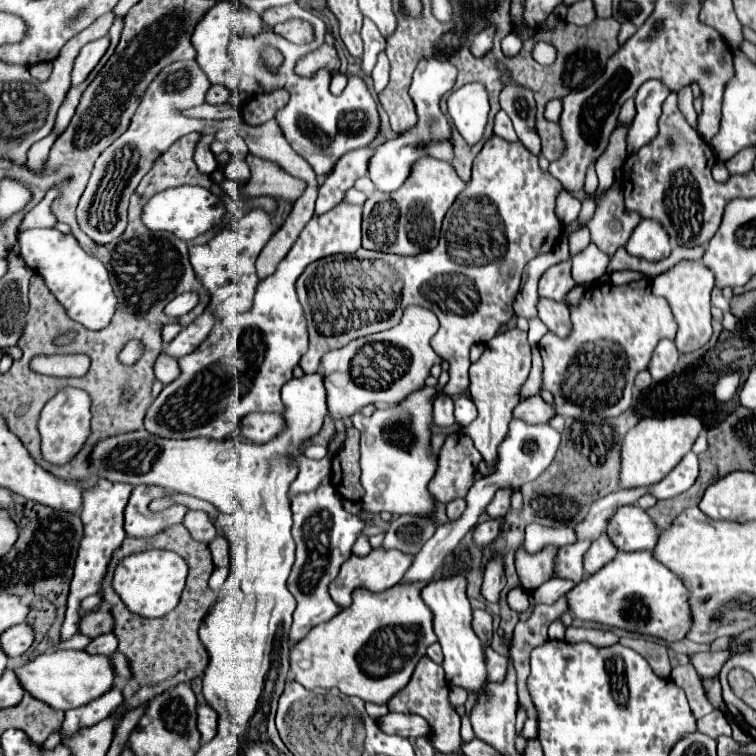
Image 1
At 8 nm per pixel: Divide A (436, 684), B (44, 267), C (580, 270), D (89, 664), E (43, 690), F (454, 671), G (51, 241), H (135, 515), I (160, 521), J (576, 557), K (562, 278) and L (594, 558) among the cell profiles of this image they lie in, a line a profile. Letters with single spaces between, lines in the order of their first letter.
A
B G
C
D E
F
H I
J
K
L

